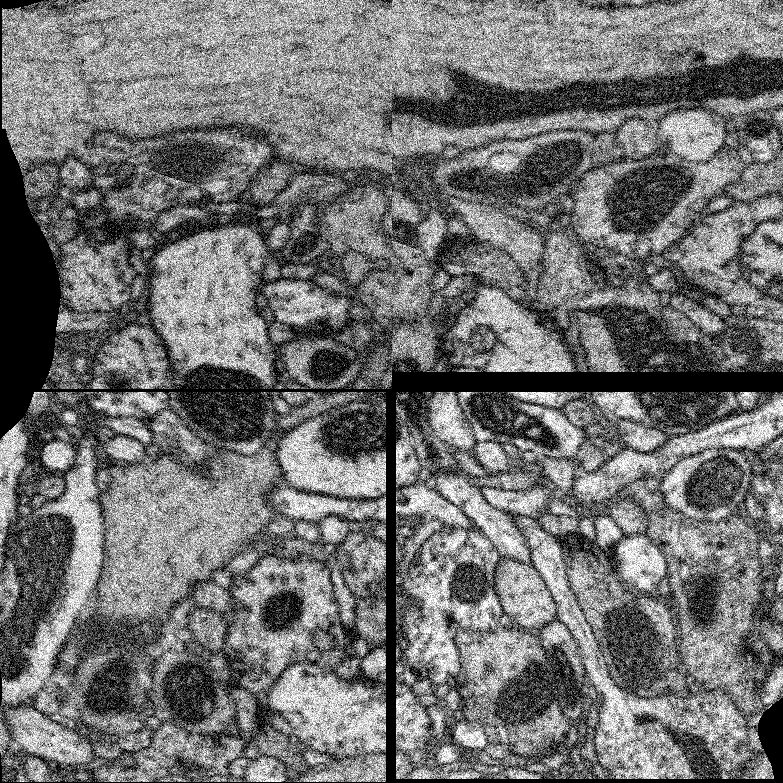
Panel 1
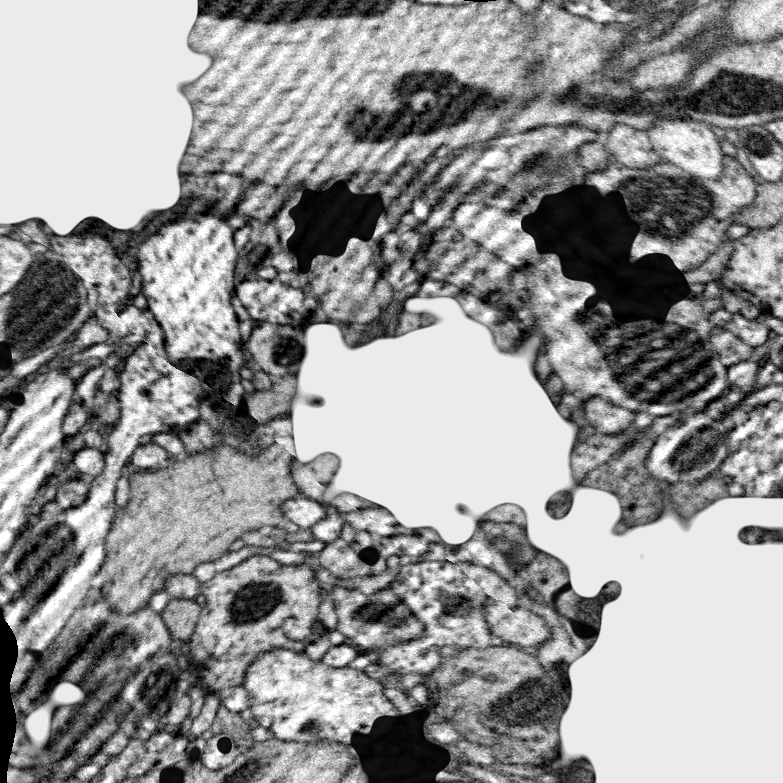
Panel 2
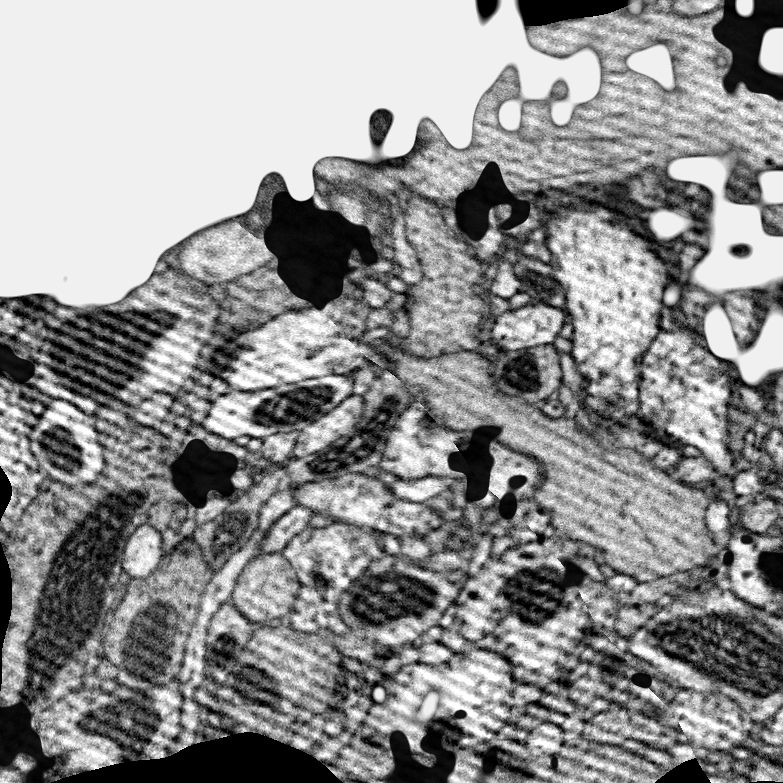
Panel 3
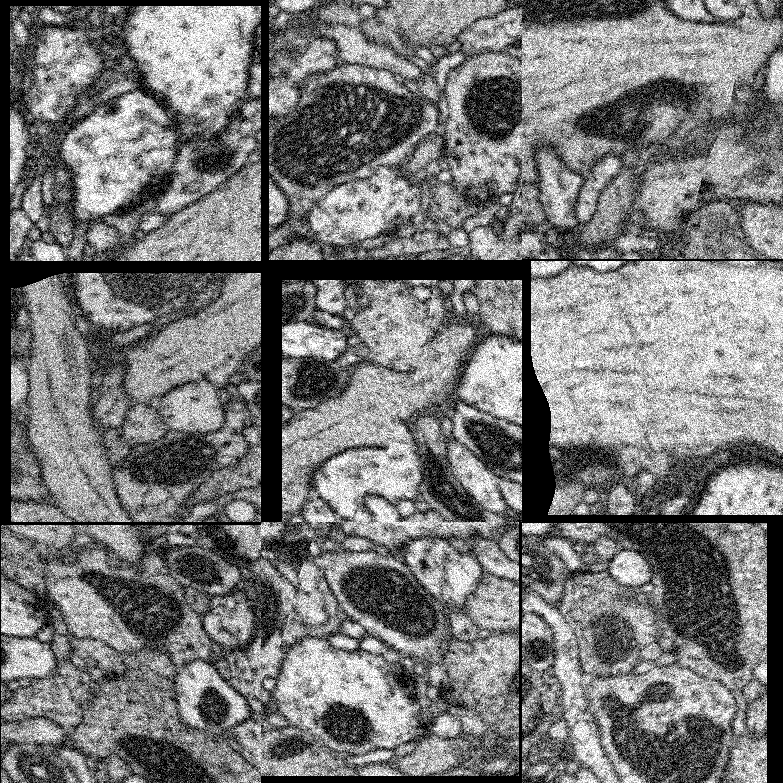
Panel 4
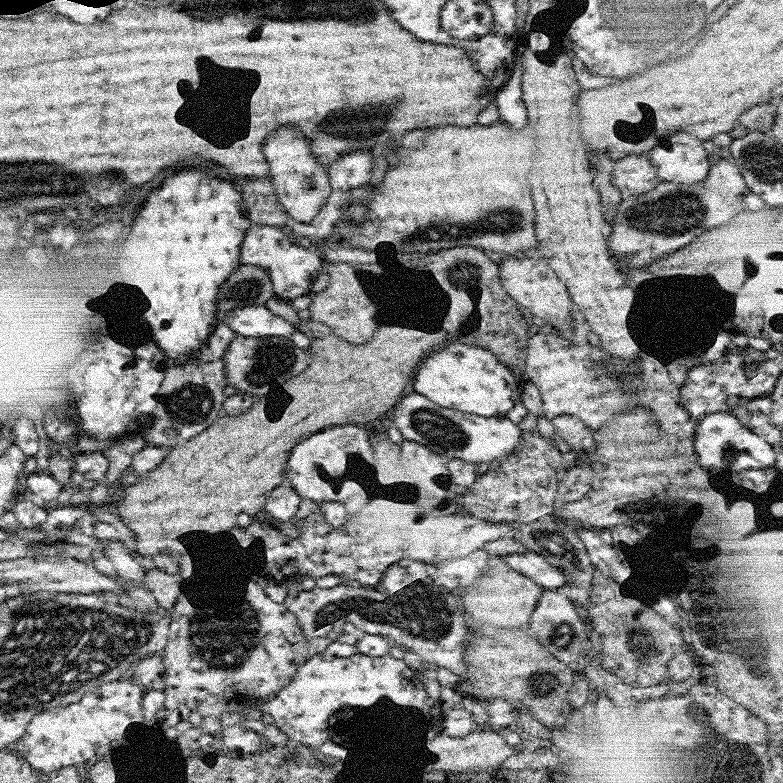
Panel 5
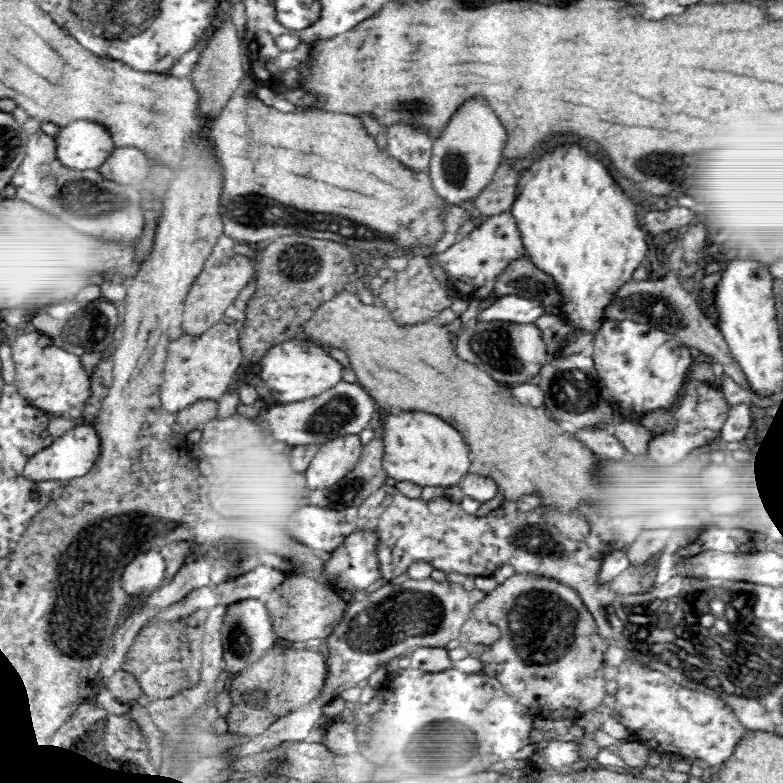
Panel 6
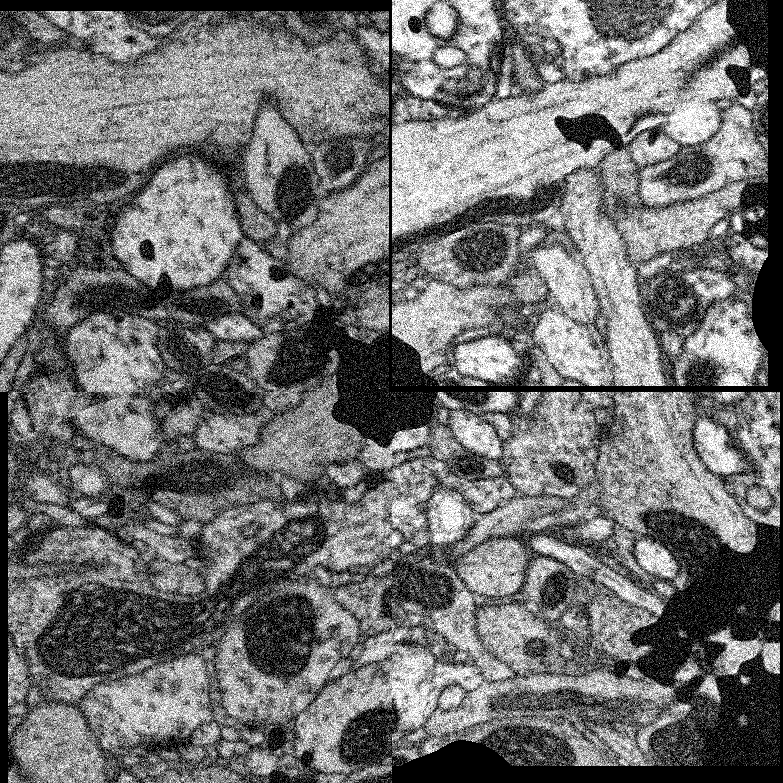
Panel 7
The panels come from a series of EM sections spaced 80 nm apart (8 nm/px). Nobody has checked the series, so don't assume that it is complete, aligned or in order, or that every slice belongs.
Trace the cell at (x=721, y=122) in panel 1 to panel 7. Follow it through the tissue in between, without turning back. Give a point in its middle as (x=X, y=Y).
(x=694, y=120)

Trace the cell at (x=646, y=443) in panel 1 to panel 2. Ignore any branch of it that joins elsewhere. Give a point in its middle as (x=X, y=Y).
(x=608, y=419)

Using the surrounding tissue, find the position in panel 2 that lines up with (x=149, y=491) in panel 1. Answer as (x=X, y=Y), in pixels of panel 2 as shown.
(x=161, y=497)

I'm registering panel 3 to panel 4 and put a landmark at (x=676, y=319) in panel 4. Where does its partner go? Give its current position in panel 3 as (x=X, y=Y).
(x=607, y=74)

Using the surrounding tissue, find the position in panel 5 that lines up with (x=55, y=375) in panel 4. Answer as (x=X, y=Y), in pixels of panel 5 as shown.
(x=550, y=113)

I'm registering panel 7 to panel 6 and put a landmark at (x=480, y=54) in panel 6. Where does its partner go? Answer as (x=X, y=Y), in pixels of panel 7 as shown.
(x=267, y=80)

